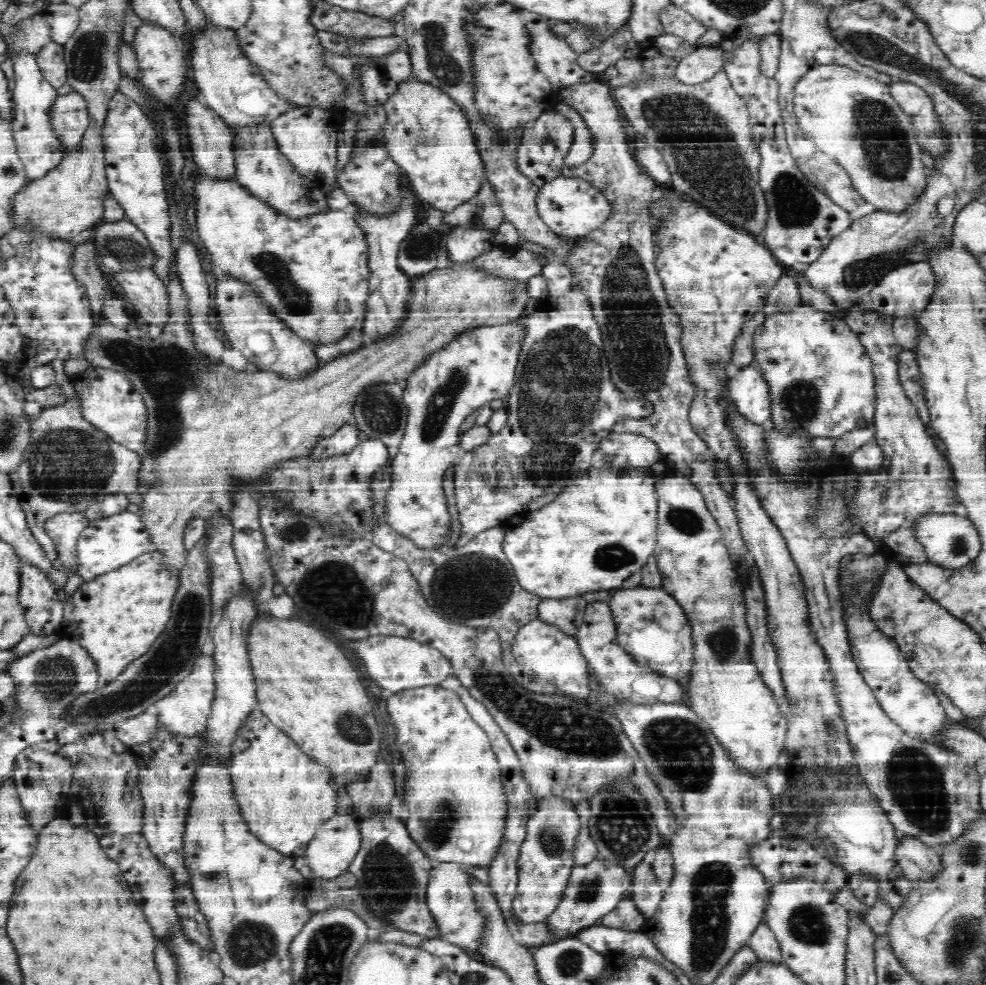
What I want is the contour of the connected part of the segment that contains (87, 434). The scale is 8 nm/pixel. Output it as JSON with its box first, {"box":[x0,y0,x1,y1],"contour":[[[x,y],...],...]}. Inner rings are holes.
{"box":[9,394,143,570],"contour":[[[79,394],[74,398],[66,399],[62,406],[48,407],[38,418],[32,417],[31,425],[31,445],[27,448],[19,469],[9,477],[12,486],[15,487],[15,493],[19,495],[20,504],[27,514],[28,526],[35,534],[36,540],[44,545],[44,550],[48,553],[48,558],[52,559],[52,563],[63,570],[58,563],[54,545],[44,532],[44,520],[58,512],[85,511],[90,505],[100,502],[103,495],[114,494],[114,492],[136,494],[140,488],[143,459],[136,451],[116,442],[111,436],[94,426],[93,422],[84,419],[84,402]]]}

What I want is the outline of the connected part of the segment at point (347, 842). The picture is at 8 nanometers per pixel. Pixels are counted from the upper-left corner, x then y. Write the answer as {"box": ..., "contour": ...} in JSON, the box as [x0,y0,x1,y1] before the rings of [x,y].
{"box":[303,815,362,884],"contour":[[[335,815],[334,818],[324,822],[315,837],[308,843],[303,855],[315,881],[327,884],[328,880],[333,880],[333,878],[338,878],[338,876],[348,872],[351,862],[359,853],[361,842],[362,833],[359,819],[352,816]]]}

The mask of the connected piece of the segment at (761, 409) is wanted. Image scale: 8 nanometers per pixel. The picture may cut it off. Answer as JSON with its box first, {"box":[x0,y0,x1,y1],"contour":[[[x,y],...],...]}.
{"box":[727,364,771,424],"contour":[[[754,364],[741,368],[728,380],[727,388],[731,399],[740,413],[756,424],[766,424],[771,418],[771,400],[768,385],[760,377],[760,371]]]}

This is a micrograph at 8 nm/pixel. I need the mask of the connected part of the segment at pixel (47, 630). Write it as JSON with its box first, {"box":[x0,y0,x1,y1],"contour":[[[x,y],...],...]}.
{"box":[19,563,65,635],"contour":[[[22,563],[19,603],[31,633],[48,635],[64,623],[65,603],[38,569]]]}

